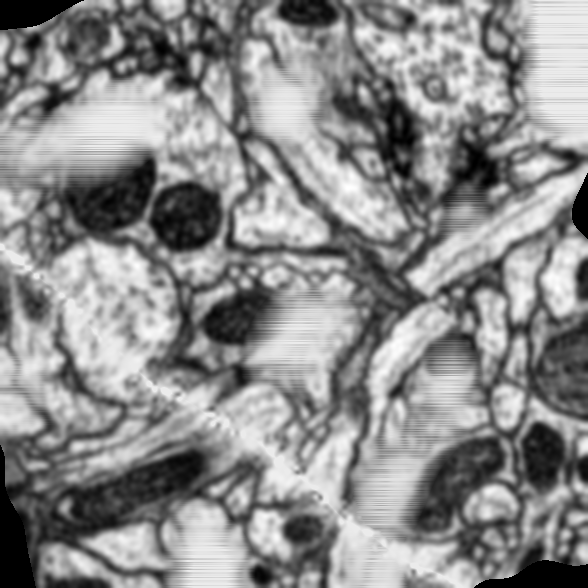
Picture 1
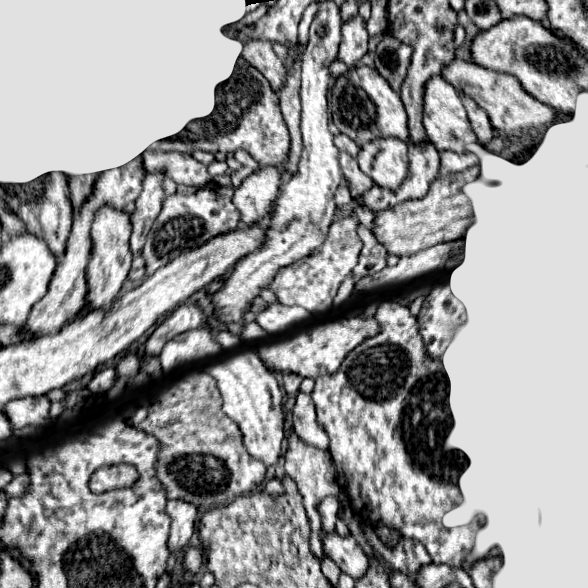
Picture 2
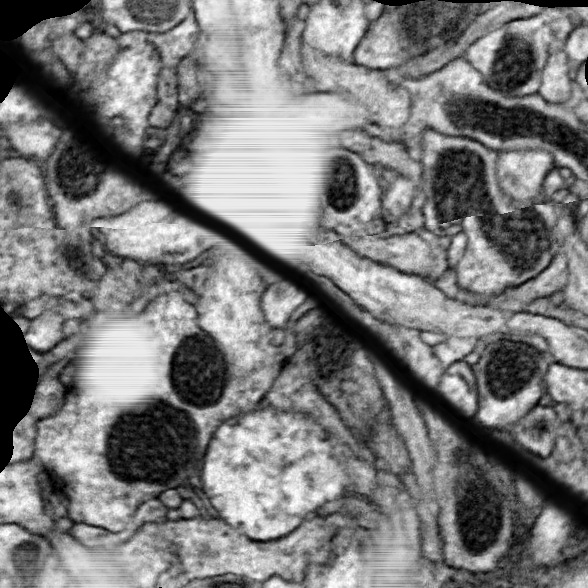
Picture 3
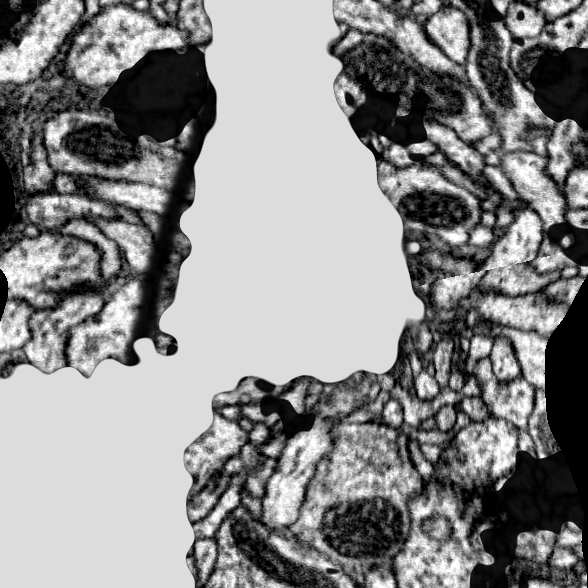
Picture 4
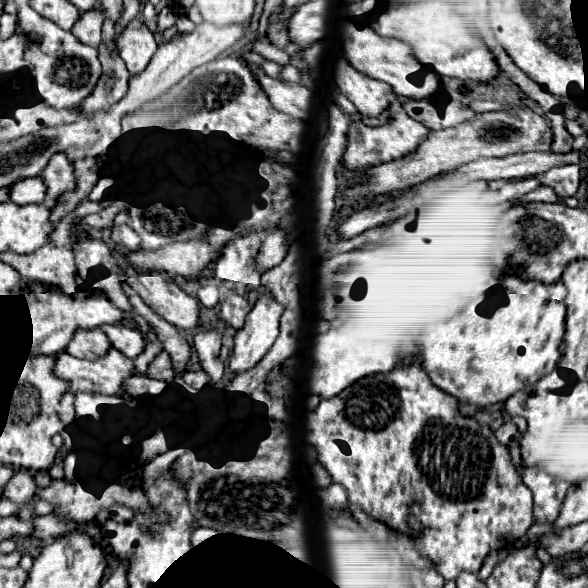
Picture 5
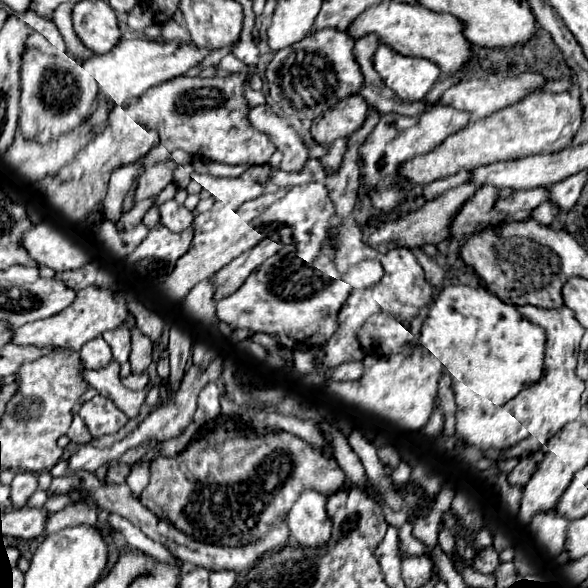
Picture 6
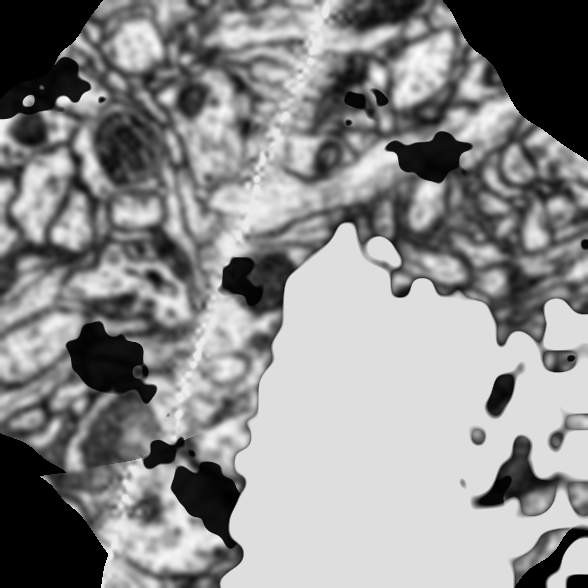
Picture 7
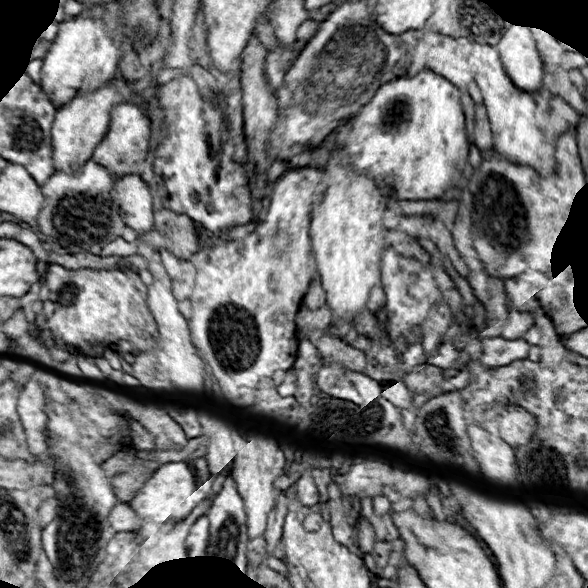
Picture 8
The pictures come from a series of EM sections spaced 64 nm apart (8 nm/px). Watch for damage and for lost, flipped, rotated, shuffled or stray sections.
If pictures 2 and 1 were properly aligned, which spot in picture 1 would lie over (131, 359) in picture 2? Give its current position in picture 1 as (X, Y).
(434, 221)

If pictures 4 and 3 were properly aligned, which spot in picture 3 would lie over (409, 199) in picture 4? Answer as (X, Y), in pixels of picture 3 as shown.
(347, 203)

